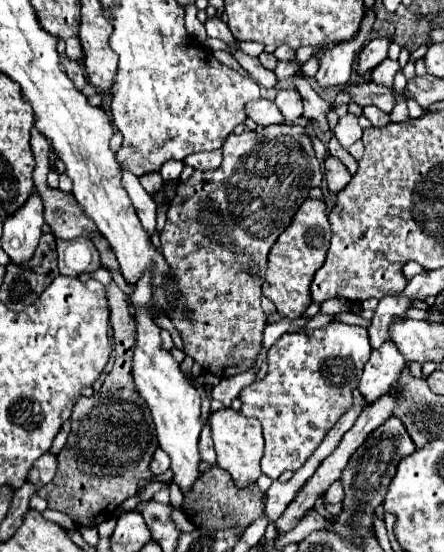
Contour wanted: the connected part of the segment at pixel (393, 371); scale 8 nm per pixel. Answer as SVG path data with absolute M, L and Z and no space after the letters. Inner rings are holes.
M390 341L374 349L358 385L366 403L372 403L380 395L384 395L390 389L390 385L400 377L400 371L404 367L406 367L406 359L404 355L400 355L396 343Z

